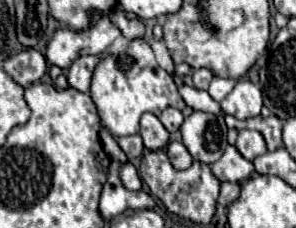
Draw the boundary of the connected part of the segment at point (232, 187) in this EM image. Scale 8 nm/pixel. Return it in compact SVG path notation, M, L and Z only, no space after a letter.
M223 182L221 184L221 194L219 194L219 204L229 206L239 198L239 184L235 182Z

